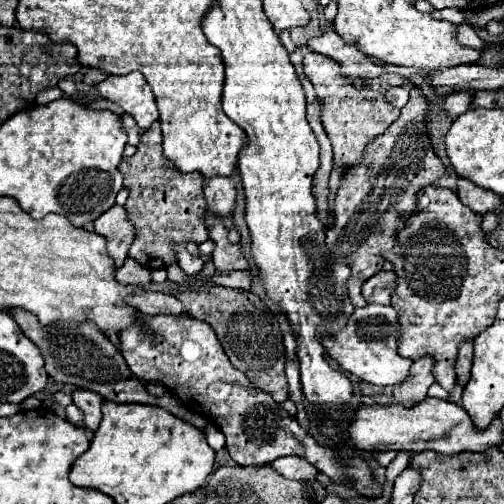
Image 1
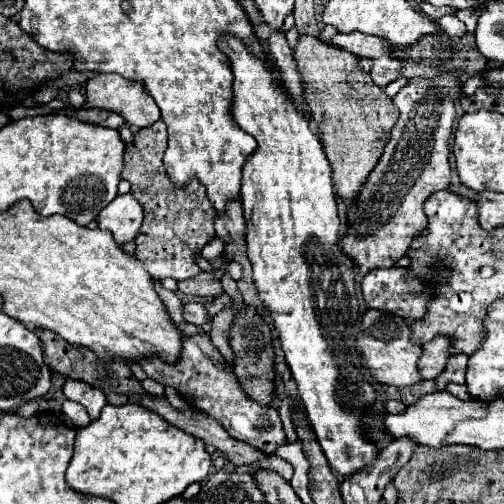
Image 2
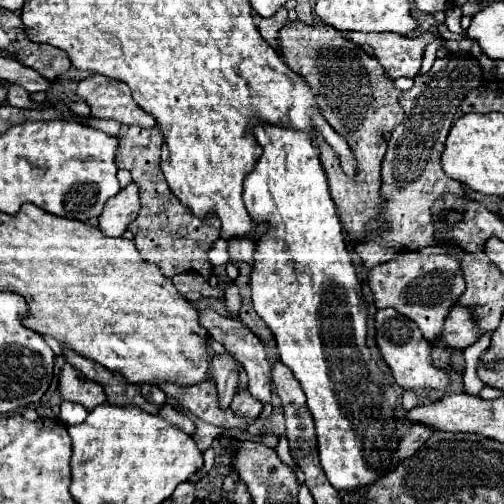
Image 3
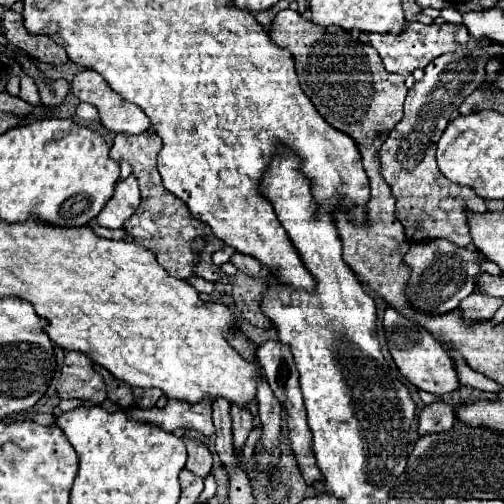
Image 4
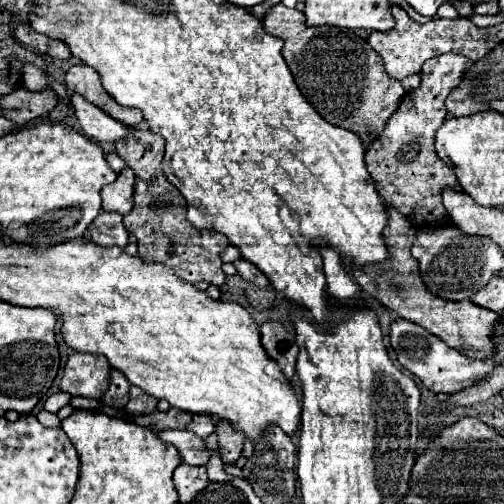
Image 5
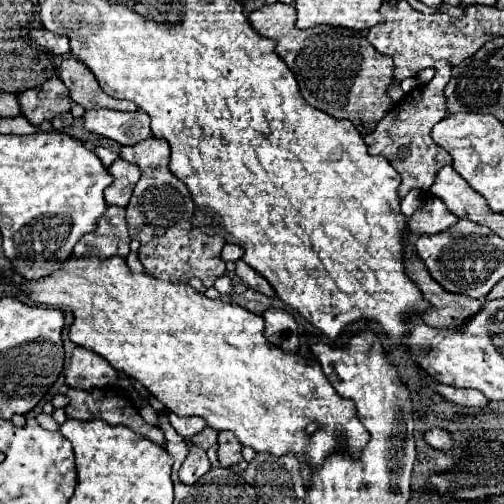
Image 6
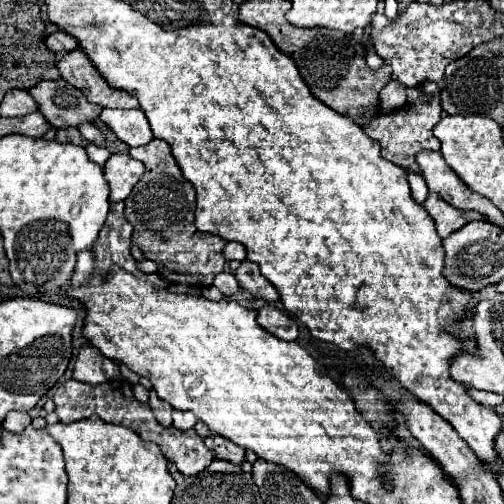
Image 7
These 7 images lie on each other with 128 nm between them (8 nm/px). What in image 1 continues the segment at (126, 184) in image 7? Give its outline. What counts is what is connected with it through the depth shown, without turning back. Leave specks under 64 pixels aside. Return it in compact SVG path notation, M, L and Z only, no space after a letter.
M114 204L108 212L98 216L94 222L94 232L108 238L108 254L114 258L116 268L120 268L128 256L132 240L136 238L136 228L132 228L126 208Z

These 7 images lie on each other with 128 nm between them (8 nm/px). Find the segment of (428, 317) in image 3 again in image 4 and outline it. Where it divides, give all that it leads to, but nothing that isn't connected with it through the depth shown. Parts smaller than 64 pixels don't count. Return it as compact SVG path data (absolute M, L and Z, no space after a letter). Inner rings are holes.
M428 240L414 242L406 252L404 262L412 268L412 278L406 288L410 304L424 312L442 314L458 308L458 304L476 290L476 276L482 274L480 266L486 262L486 256L478 250L450 244L450 240ZM450 352L450 356L454 358L454 364L456 364L456 370L458 370L458 374L460 374L462 386L478 388L478 390L484 390L484 392L502 392L500 384L496 384L494 380L488 380L484 374L472 370L468 364L464 364L462 356L458 356L456 352Z

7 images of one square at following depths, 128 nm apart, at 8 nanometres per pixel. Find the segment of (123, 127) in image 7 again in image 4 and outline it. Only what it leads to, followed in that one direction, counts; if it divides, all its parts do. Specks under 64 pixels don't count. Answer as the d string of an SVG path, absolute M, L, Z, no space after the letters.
M80 102L80 104L78 104L76 116L78 116L80 122L86 122L86 124L98 124L98 122L100 122L96 106L92 106L92 104L88 104L88 102Z

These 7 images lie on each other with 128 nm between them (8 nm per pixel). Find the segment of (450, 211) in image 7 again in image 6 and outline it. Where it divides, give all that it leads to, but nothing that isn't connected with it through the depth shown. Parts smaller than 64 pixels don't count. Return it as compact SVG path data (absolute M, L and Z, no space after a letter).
M436 196L424 198L422 206L410 216L408 228L412 234L438 234L450 230L460 218L444 206L444 202Z

